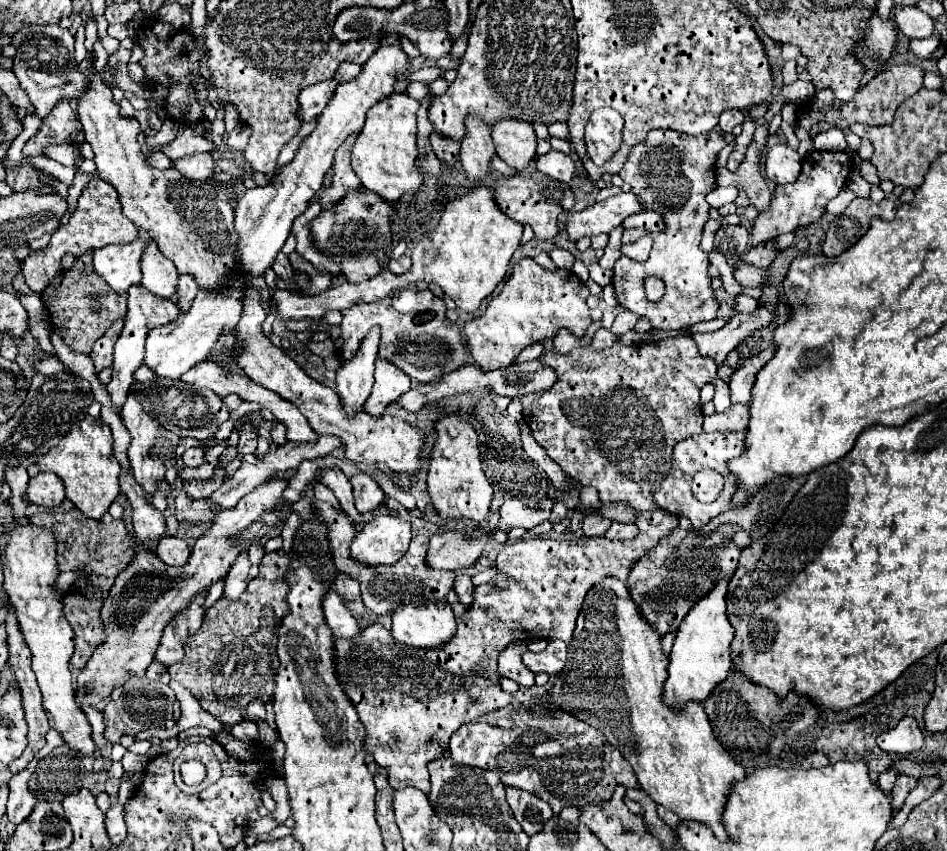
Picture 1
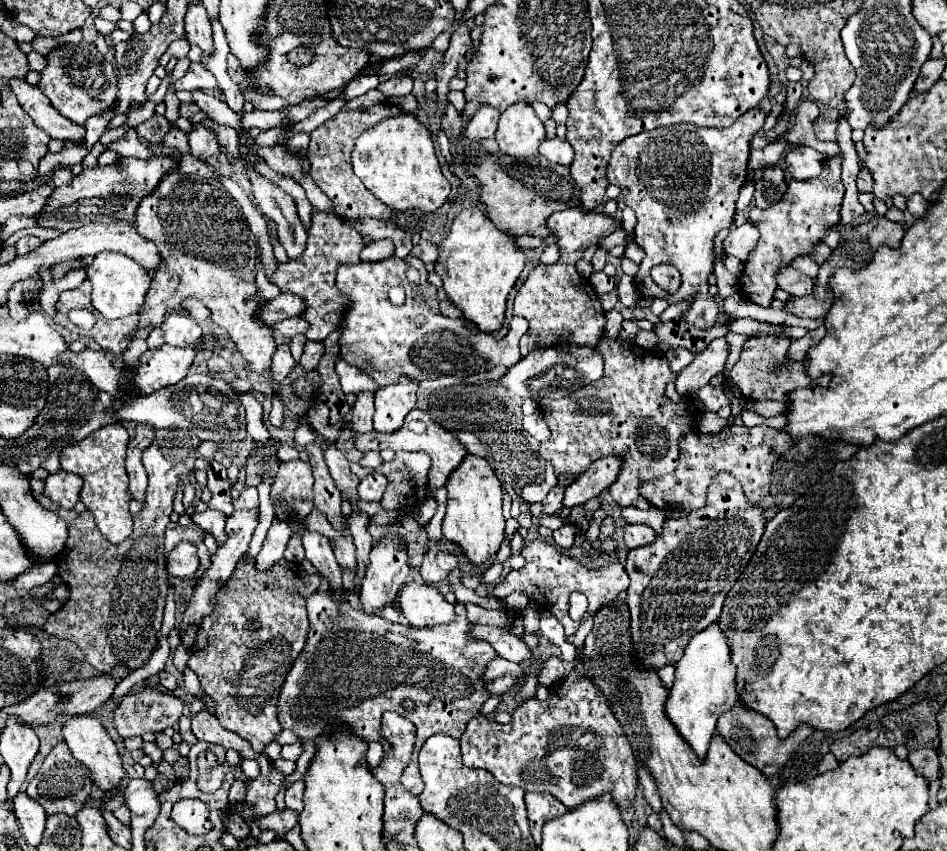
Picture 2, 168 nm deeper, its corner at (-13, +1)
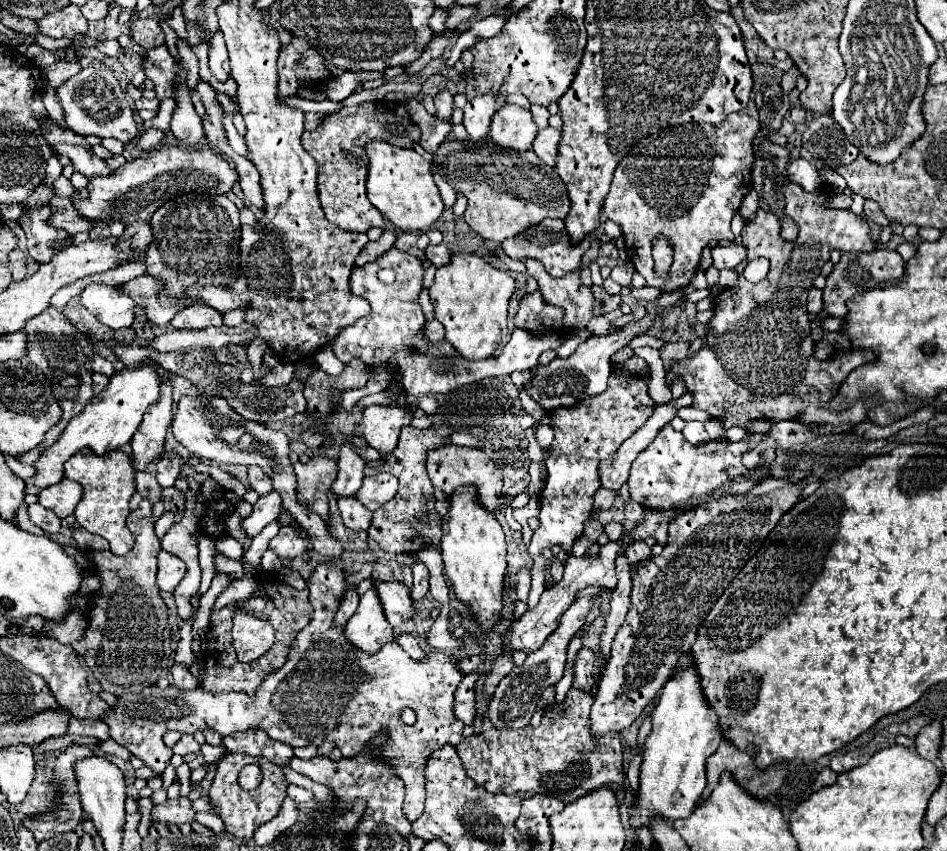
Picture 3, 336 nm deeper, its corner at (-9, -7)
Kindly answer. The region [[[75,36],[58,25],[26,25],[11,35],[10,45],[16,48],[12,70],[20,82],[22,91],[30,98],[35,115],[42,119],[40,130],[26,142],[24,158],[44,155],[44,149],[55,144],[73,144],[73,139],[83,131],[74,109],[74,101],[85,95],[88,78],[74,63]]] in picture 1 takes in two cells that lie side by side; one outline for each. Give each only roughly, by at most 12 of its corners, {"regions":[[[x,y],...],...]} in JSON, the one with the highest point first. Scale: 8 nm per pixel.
{"regions":[[[58,25],[11,35],[12,70],[39,118],[85,95],[75,36]],[[61,99],[23,147],[24,158],[83,131],[74,102]]]}

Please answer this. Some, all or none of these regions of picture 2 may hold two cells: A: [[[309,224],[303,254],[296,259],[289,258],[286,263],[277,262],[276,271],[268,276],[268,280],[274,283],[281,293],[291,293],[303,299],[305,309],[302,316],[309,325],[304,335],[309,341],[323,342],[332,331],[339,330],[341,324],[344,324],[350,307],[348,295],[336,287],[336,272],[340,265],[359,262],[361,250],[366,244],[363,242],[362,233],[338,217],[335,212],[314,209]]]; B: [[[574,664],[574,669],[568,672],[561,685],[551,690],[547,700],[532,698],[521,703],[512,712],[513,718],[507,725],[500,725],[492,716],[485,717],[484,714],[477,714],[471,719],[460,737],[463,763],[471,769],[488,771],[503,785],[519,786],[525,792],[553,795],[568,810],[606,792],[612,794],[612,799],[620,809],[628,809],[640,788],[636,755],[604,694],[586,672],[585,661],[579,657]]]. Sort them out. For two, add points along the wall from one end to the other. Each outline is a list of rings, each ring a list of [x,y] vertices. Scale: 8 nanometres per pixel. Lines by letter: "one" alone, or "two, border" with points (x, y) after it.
A: one
B: one

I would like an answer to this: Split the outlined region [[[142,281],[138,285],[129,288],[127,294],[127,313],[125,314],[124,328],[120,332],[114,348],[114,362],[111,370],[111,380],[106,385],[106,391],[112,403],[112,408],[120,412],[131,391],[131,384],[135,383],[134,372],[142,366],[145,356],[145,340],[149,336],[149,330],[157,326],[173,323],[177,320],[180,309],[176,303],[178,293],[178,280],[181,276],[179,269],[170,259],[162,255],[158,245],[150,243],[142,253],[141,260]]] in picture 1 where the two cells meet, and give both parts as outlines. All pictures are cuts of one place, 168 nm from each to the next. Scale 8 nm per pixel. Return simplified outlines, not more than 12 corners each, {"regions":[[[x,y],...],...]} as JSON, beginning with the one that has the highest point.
{"regions":[[[154,242],[142,253],[141,283],[176,299],[181,274]],[[127,291],[124,328],[106,391],[120,412],[142,366],[149,330],[173,323],[176,300]]]}

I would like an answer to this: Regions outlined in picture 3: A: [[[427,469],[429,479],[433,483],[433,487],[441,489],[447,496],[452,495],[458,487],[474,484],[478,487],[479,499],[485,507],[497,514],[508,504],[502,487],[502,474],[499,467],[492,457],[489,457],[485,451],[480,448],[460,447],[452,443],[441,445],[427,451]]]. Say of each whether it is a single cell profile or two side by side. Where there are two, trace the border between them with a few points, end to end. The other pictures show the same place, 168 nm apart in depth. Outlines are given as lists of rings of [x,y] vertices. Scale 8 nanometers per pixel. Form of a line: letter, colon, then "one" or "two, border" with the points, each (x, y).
A: one

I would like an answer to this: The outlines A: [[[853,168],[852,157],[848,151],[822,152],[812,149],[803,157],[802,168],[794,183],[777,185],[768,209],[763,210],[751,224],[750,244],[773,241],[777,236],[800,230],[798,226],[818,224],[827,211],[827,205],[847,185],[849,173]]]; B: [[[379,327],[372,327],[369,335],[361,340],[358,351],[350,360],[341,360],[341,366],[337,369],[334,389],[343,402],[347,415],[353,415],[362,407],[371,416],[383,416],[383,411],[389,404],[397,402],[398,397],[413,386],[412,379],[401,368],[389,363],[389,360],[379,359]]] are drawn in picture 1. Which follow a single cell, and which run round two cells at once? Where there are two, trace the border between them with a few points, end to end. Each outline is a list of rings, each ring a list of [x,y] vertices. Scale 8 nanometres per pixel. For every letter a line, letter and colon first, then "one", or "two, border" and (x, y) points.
A: one
B: two, border (378, 358), (374, 362), (374, 380), (370, 393), (362, 404), (363, 406)

